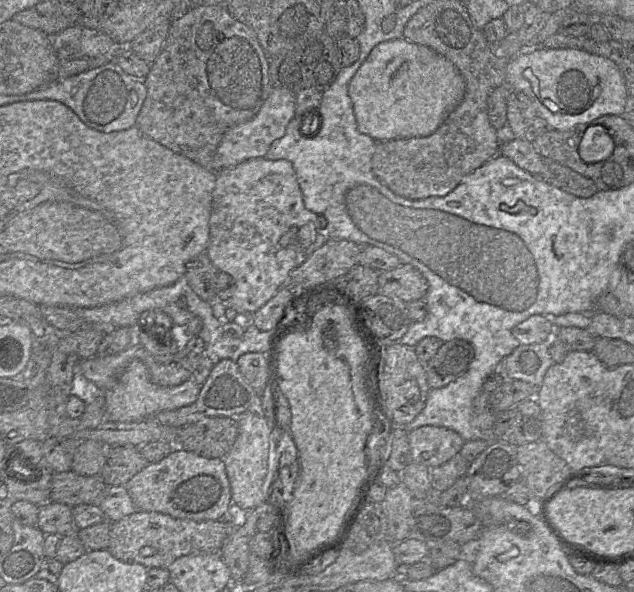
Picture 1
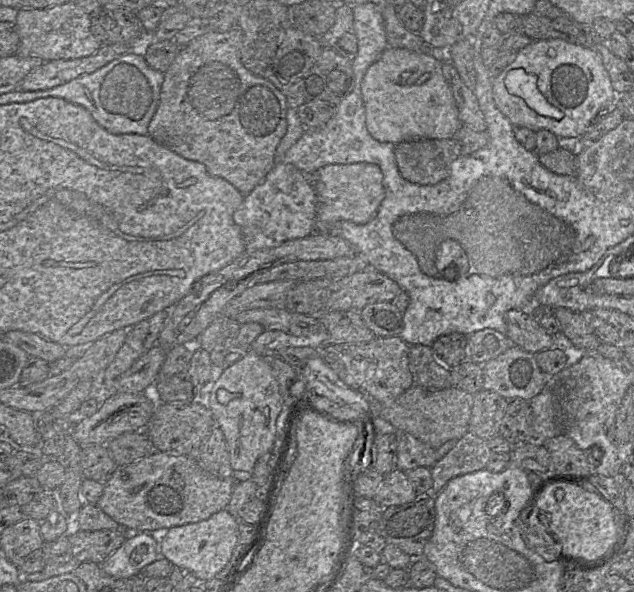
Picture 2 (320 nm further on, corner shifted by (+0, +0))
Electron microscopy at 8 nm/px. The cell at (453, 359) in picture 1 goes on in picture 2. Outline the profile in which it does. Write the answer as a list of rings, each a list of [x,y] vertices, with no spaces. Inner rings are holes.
[[[486,328],[467,337],[465,361],[479,365],[497,357],[512,345],[506,334]]]

